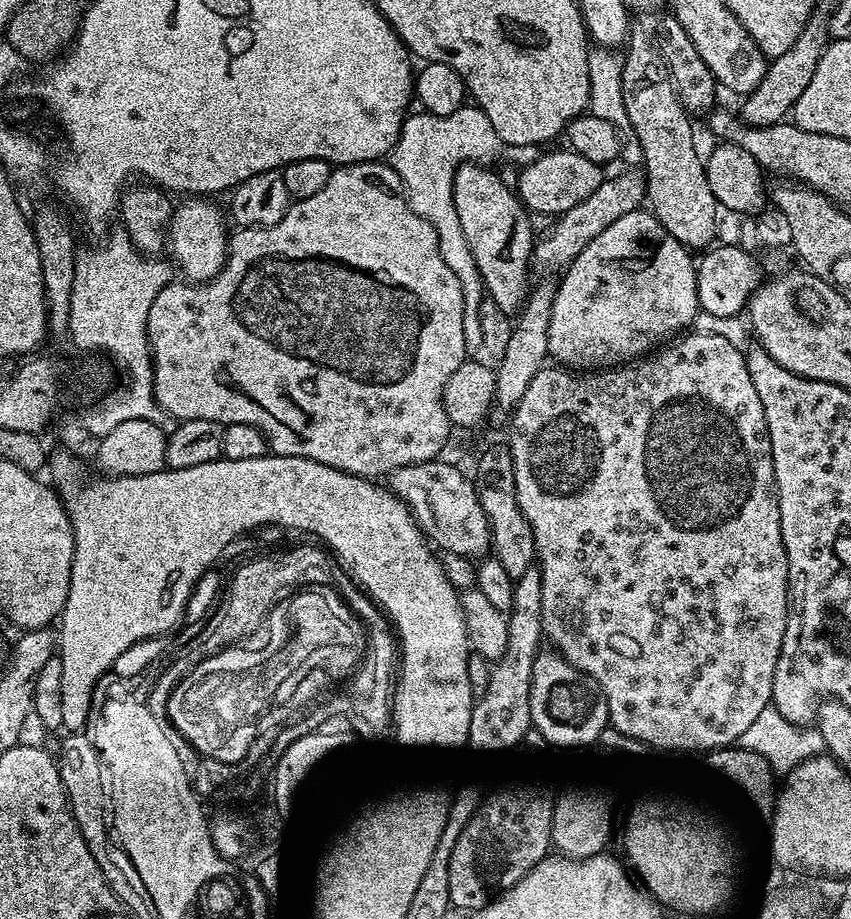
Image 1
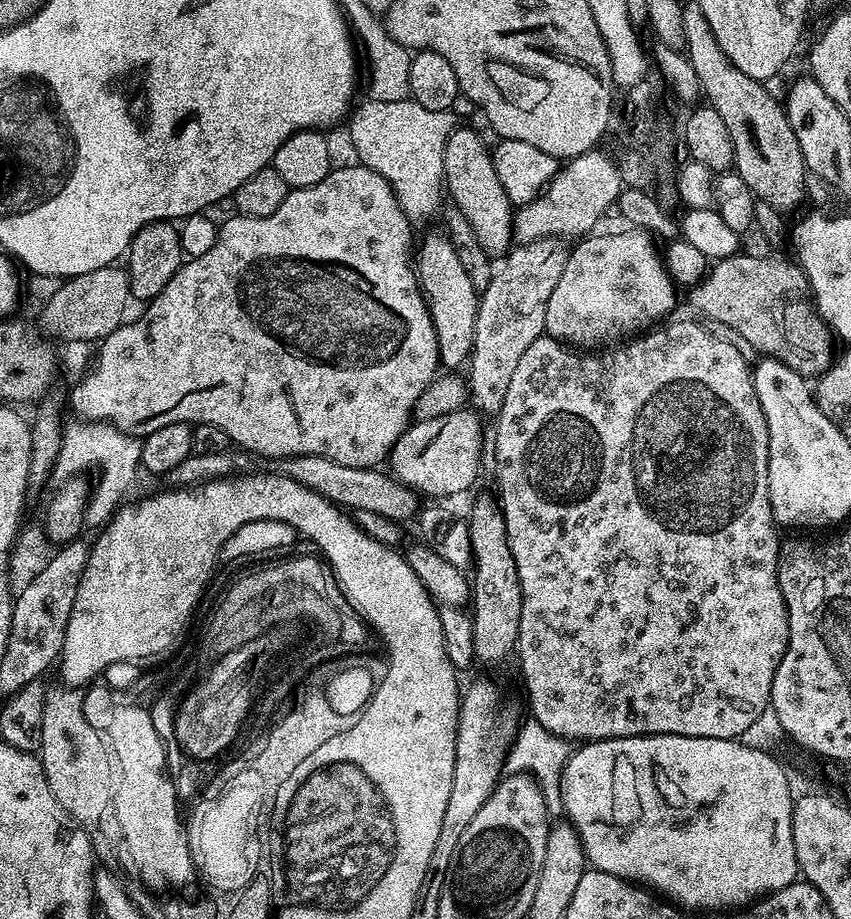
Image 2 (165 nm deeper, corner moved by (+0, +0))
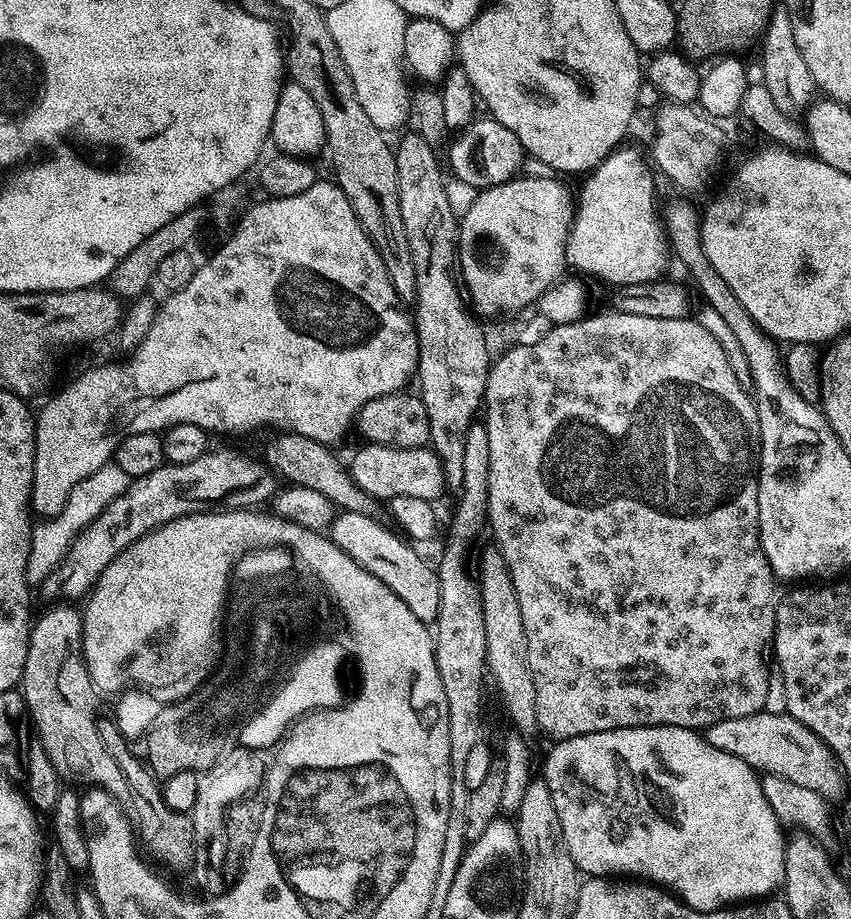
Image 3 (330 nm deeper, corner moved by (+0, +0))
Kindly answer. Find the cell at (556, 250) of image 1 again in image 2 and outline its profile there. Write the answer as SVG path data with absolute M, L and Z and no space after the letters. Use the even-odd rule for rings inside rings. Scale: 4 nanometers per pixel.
M547 236L529 244L519 244L503 257L504 265L497 267L492 274L492 281L484 292L479 293L480 305L476 311L476 325L474 326L474 342L472 354L466 365L466 383L470 393L470 404L481 417L494 418L502 410L502 402L506 402L506 389L514 369L526 354L526 349L538 337L545 335L546 302L550 302L550 294L554 294L554 286L558 286L558 278L562 278L562 270L566 270L569 245L563 239Z

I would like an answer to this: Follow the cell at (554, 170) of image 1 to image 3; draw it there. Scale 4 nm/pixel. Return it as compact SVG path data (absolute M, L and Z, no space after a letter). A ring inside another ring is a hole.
M477 118L459 133L460 136L447 145L447 167L452 168L451 175L477 190L505 184L521 175L520 168L526 161L526 153L522 142L518 142L518 134L514 130L506 130L502 122L491 118ZM484 119L484 120L483 120ZM456 140L456 141L455 141ZM451 167L451 168L450 168Z

